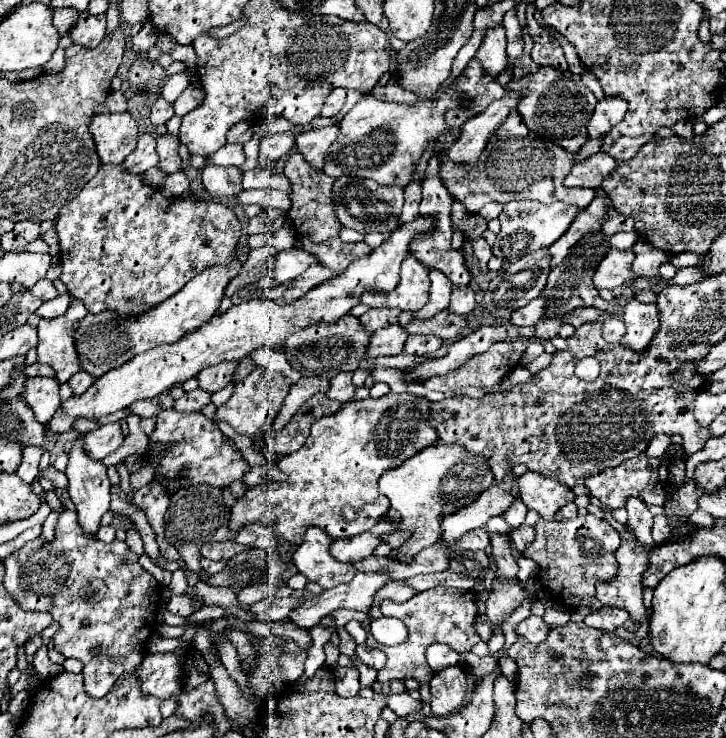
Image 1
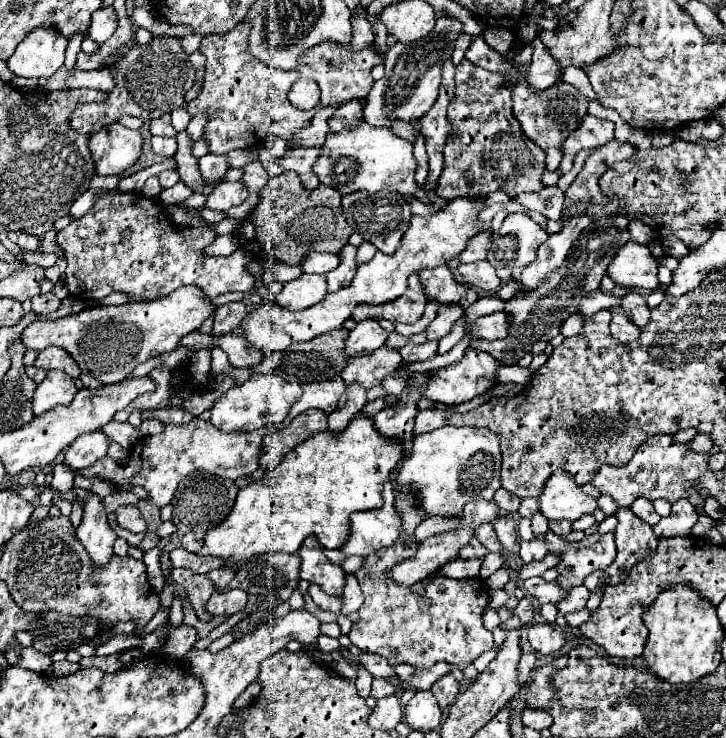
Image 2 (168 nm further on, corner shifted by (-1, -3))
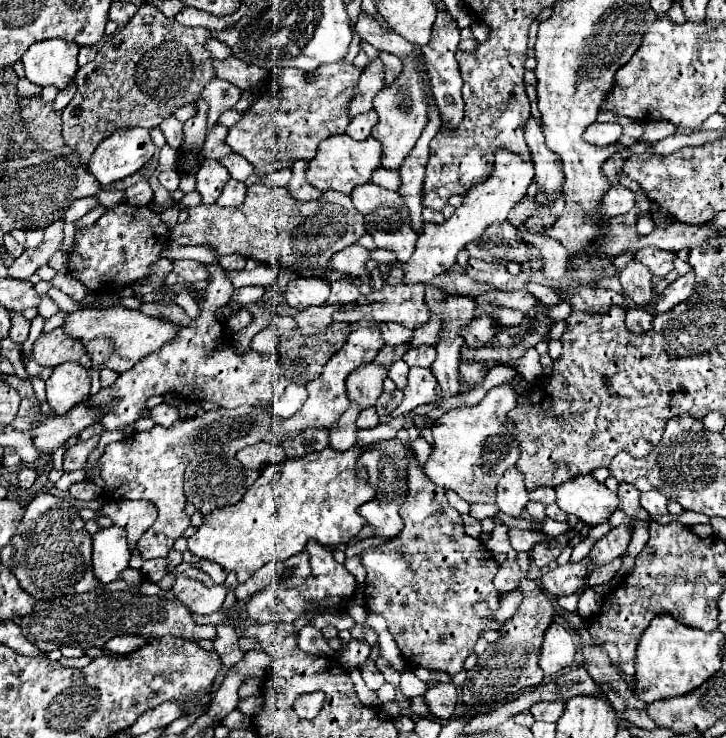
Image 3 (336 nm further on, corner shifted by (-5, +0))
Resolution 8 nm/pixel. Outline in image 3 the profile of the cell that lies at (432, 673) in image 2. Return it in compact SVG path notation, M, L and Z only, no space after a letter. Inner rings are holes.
M403 671L401 673L401 685L399 685L399 689L403 691L405 697L415 697L415 695L423 697L425 691L427 691L427 683L421 681L421 679L417 679L413 671Z

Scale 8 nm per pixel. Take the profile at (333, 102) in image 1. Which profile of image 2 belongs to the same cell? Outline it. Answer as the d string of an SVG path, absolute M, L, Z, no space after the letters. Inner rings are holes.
M347 100L337 106L337 112L329 118L331 132L339 132L343 128L355 126L363 118L363 104L359 100Z

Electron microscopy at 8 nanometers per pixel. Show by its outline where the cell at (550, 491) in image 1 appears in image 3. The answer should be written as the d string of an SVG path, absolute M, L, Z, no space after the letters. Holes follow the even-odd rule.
M591 475L575 477L573 481L555 487L555 491L557 491L557 505L565 513L579 517L581 521L593 527L607 523L613 511L619 509L617 493L597 483Z

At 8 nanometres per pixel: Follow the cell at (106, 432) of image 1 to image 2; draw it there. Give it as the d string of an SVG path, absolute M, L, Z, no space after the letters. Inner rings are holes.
M103 432L83 434L65 452L65 462L75 470L85 470L87 466L91 466L97 460L107 456L109 444L111 444L111 440Z

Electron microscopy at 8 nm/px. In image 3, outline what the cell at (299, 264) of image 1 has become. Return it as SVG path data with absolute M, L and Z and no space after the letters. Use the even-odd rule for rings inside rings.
M355 243L355 245L335 253L333 259L331 259L331 265L339 273L361 277L365 283L369 283L369 275L367 275L367 269L365 269L367 261L369 261L369 249Z

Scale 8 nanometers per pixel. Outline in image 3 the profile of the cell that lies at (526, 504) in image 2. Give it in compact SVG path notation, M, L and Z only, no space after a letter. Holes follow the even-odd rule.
M539 487L539 489L535 489L535 491L529 493L529 499L541 501L543 505L555 503L555 489L553 487Z

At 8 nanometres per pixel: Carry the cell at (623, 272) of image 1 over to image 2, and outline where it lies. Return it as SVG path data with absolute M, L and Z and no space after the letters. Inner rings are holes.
M627 242L617 252L615 260L611 260L607 276L615 282L615 286L625 290L655 290L659 286L657 266L659 262L647 246Z

